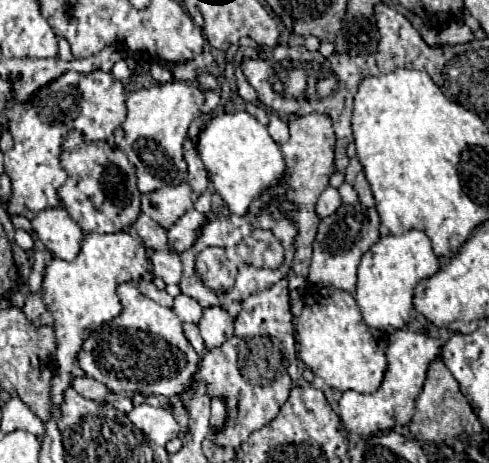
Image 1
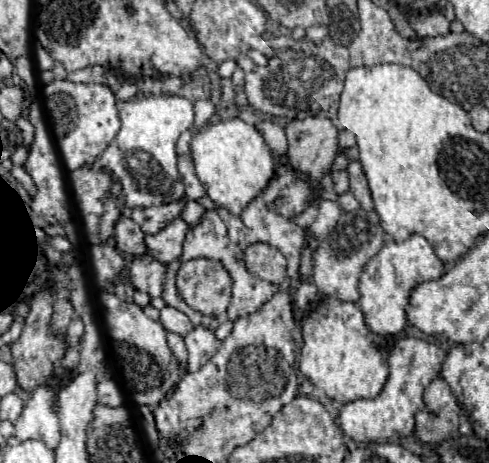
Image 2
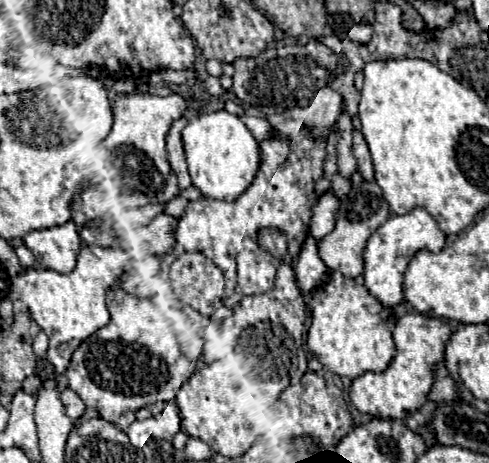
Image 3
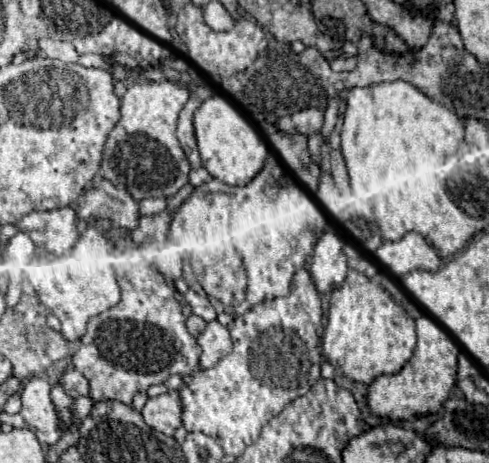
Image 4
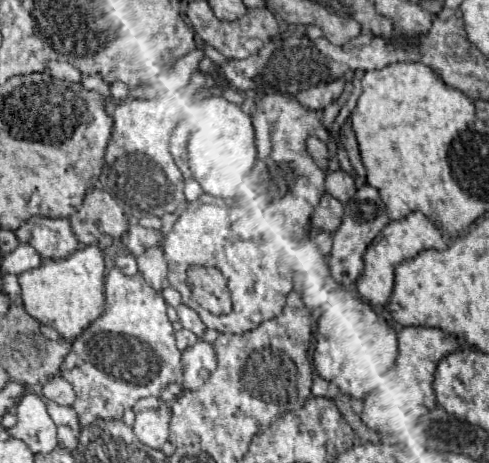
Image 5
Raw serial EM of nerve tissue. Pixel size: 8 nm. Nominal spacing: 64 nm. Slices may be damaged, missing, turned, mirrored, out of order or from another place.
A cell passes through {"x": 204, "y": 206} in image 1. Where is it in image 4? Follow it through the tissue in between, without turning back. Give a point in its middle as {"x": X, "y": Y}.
{"x": 176, "y": 201}

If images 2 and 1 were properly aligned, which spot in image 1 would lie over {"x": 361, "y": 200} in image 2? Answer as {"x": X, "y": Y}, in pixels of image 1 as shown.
{"x": 361, "y": 190}

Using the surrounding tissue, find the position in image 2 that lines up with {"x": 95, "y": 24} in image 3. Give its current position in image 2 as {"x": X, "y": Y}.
{"x": 96, "y": 31}

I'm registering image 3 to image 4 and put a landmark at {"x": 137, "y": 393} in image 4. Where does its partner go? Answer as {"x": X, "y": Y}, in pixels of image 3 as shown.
{"x": 123, "y": 415}

